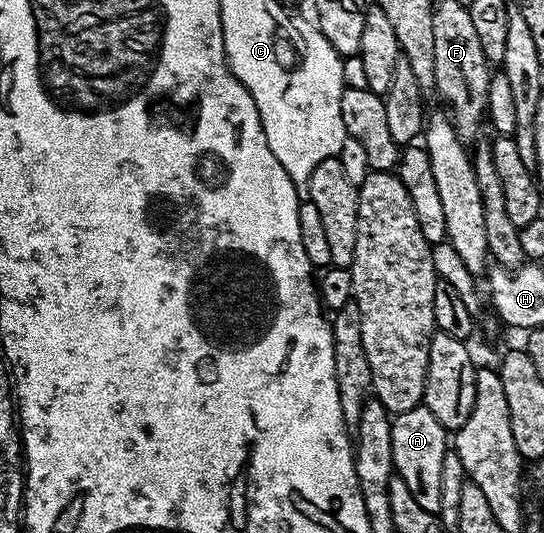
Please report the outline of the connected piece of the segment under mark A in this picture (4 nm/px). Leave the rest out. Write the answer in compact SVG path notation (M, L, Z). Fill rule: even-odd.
M422 404L402 412L392 419L392 439L394 440L395 477L406 480L406 488L421 508L431 514L440 513L442 504L442 460L450 450L450 438L444 426Z

